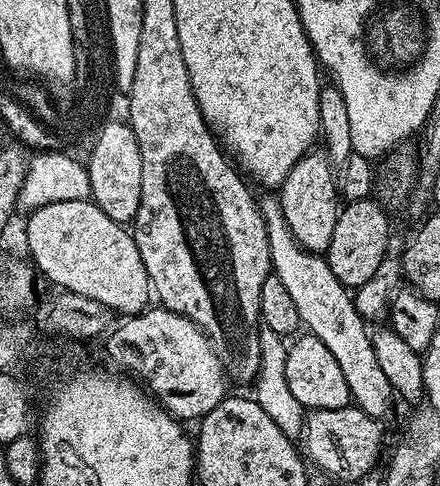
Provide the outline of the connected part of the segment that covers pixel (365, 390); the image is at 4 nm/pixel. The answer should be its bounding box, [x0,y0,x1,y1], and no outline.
[259,198,395,420]

